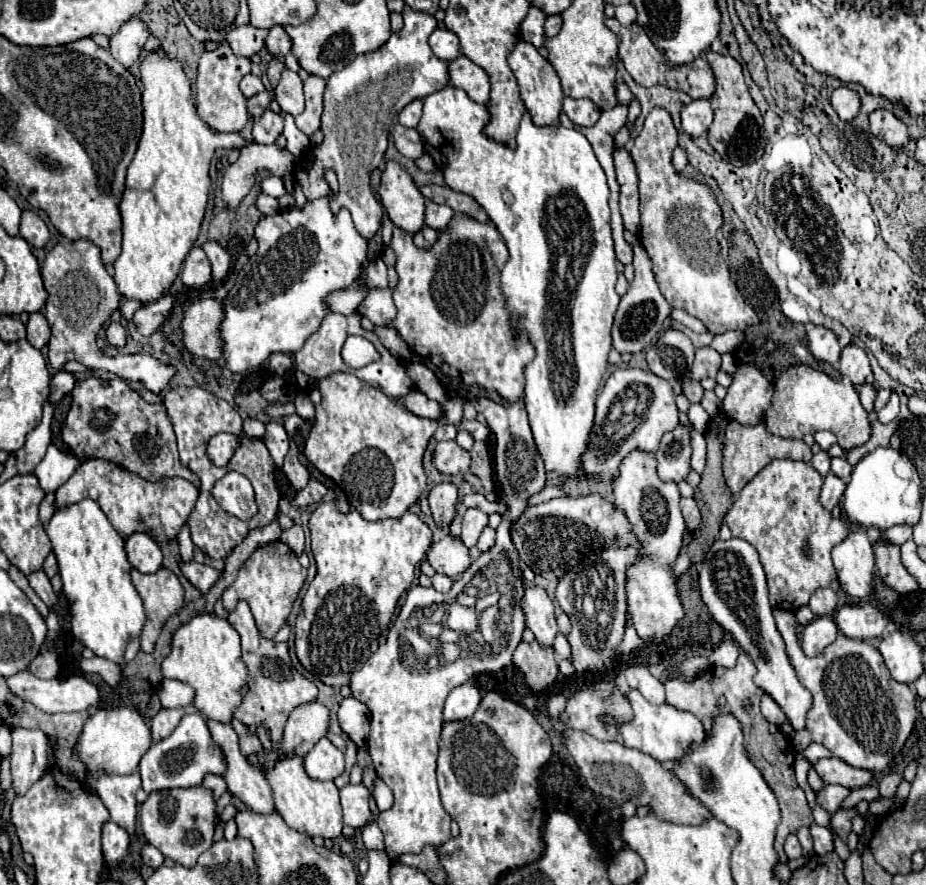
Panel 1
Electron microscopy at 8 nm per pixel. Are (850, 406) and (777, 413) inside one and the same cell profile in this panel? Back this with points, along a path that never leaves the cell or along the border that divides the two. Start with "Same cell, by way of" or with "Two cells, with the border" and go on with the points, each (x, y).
Same cell, by way of (813, 398)

